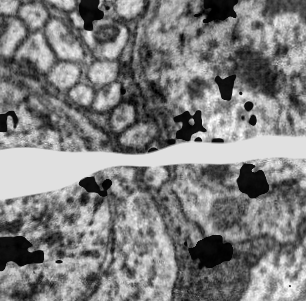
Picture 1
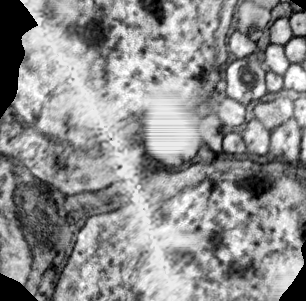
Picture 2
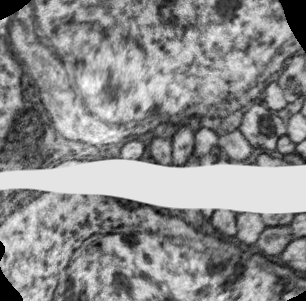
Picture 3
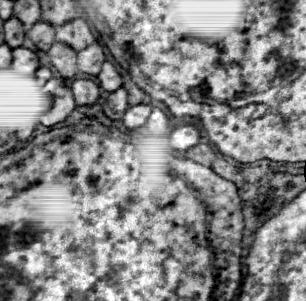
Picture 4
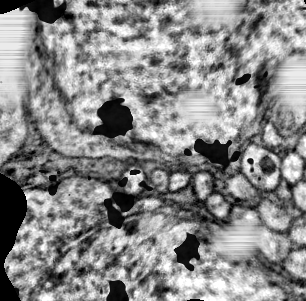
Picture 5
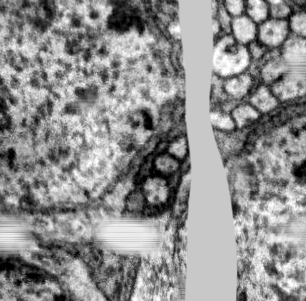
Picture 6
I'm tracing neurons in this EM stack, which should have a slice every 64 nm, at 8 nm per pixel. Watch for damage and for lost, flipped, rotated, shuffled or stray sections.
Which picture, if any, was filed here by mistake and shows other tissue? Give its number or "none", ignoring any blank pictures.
none

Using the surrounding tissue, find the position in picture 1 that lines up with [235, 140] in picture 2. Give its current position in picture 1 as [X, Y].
[80, 94]

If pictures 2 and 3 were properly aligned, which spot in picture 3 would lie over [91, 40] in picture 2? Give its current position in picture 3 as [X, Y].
[155, 1]

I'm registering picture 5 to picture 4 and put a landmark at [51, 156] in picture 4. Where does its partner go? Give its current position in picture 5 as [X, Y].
[240, 113]

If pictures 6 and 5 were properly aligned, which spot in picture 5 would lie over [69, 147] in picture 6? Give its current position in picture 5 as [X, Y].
[118, 88]

